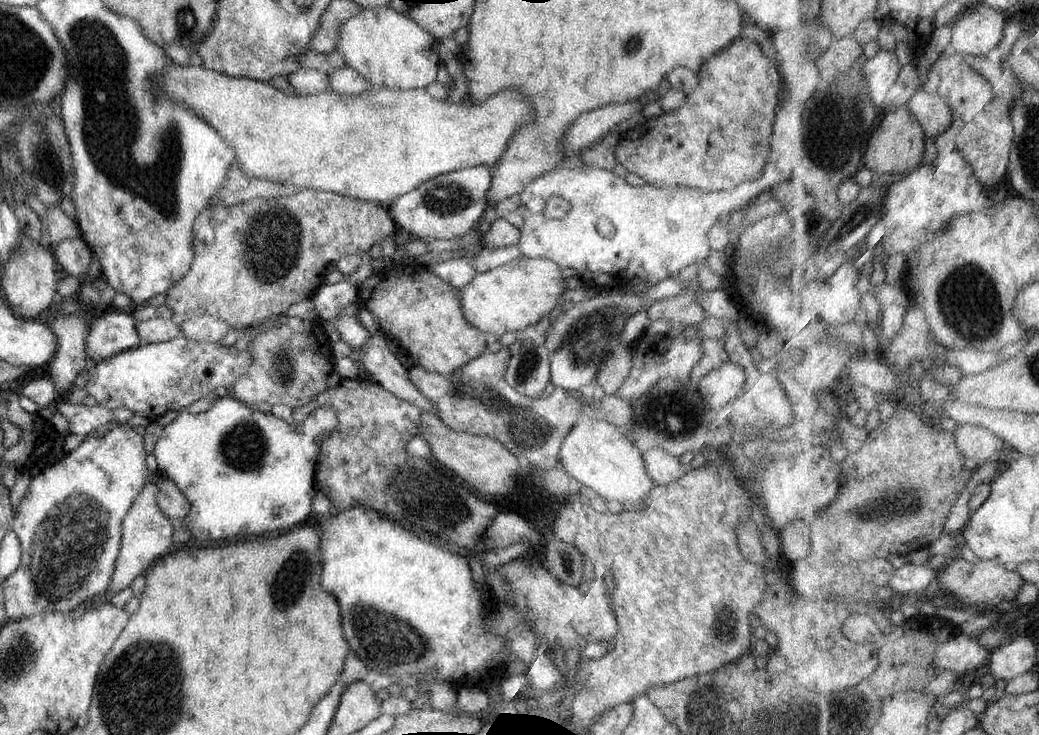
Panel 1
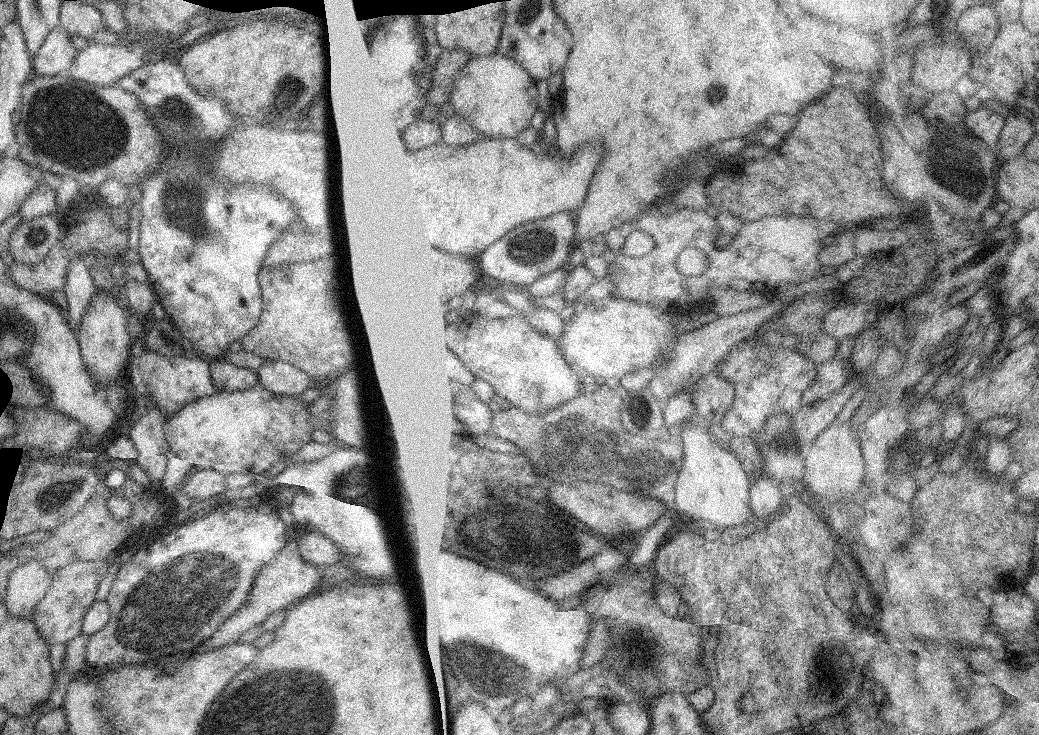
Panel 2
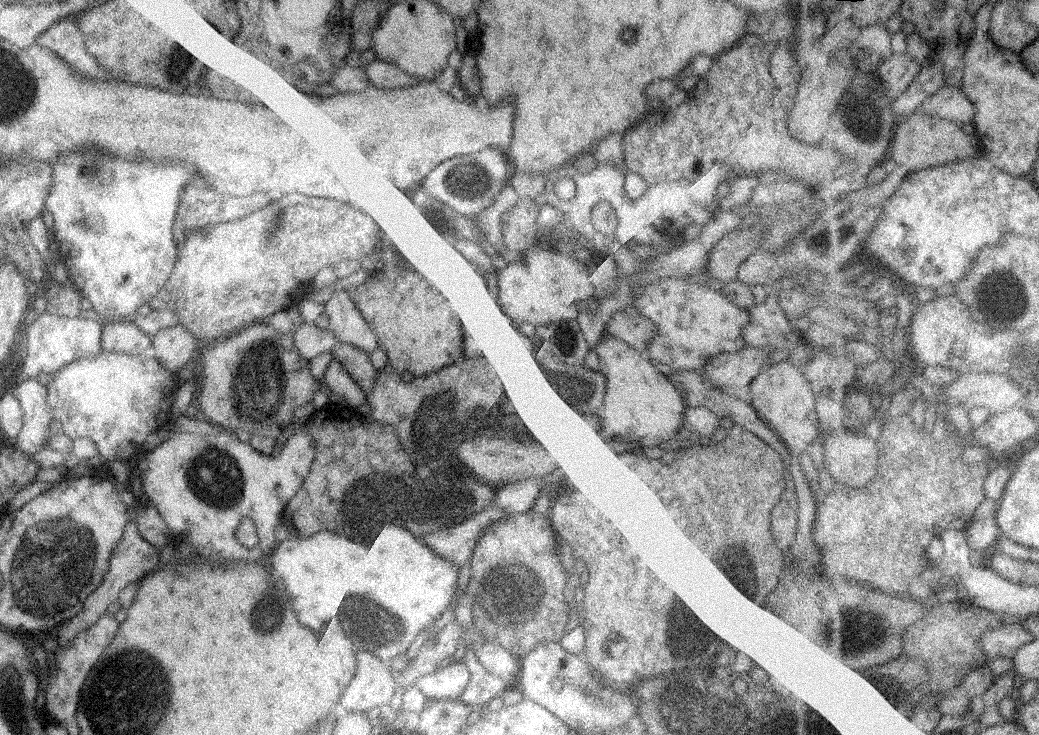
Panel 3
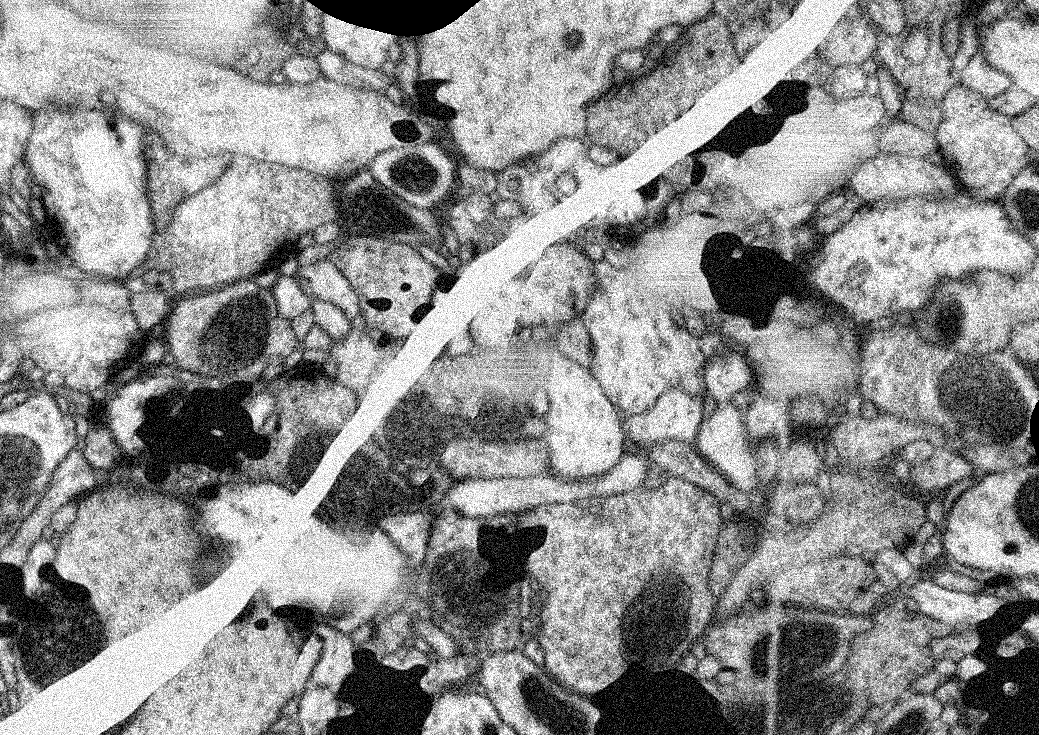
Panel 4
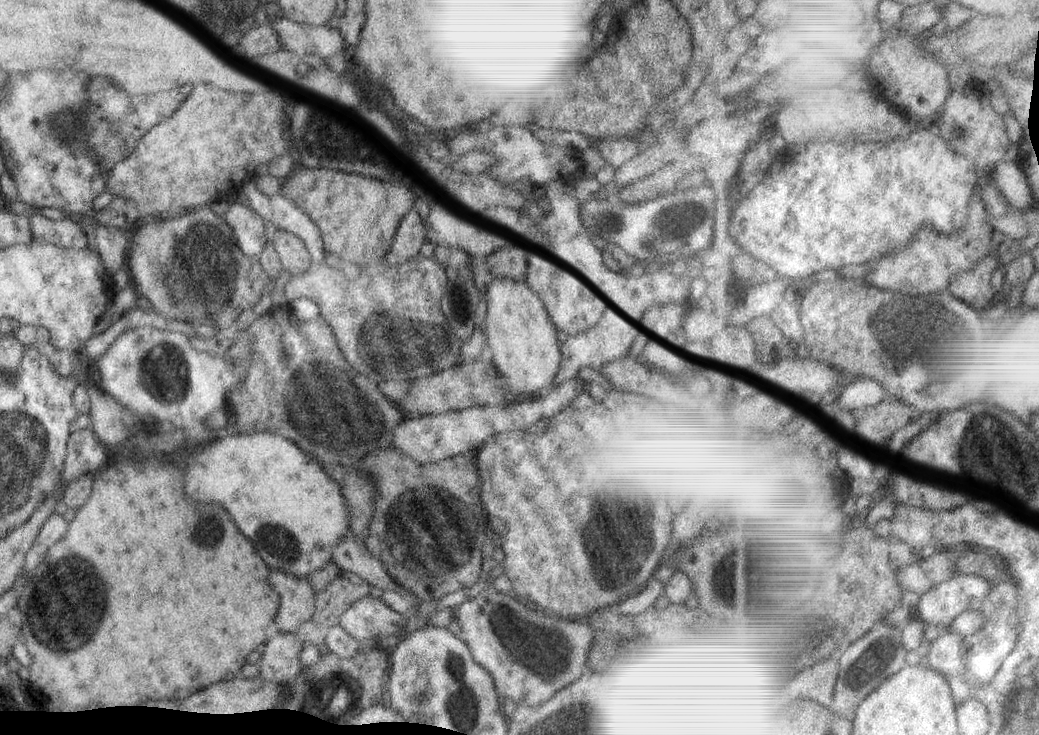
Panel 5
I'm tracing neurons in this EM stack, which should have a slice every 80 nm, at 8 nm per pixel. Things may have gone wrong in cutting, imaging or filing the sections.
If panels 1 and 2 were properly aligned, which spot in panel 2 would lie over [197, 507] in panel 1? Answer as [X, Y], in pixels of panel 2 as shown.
[350, 554]

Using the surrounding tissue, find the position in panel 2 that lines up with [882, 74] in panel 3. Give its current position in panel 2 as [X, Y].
[964, 134]

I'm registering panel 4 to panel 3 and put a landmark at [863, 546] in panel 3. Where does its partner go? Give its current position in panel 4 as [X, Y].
[804, 572]

